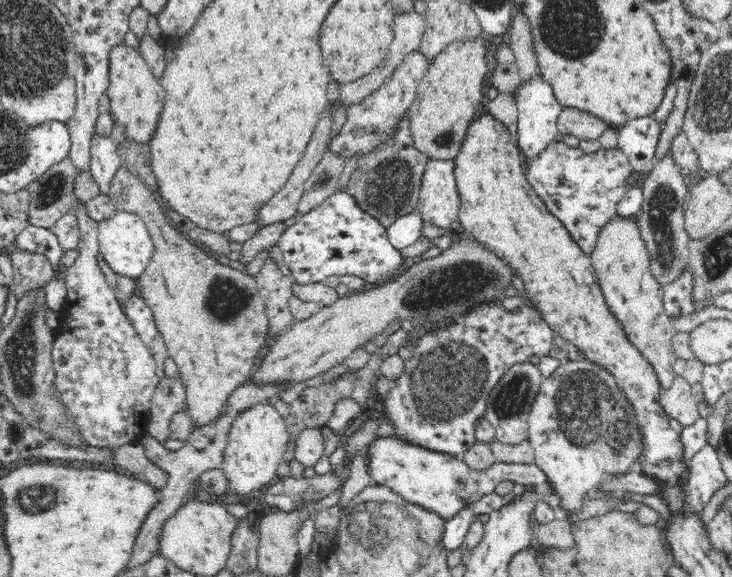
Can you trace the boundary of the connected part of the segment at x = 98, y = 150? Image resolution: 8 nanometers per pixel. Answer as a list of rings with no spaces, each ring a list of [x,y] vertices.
[[[94,135],[90,152],[90,173],[98,185],[100,195],[108,195],[116,171],[121,168],[121,158],[116,143],[110,136]]]

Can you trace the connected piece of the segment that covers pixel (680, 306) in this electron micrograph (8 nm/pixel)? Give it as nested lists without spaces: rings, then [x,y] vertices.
[[[688,268],[674,282],[667,284],[661,290],[663,307],[668,316],[682,316],[682,314],[693,314],[694,303],[692,303],[692,275]]]

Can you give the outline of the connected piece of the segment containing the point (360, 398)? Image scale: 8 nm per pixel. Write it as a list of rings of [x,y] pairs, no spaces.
[[[388,341],[384,346],[378,348],[374,354],[371,354],[371,361],[354,373],[344,373],[333,382],[326,382],[318,388],[306,388],[299,396],[297,401],[292,402],[291,412],[285,416],[286,427],[288,428],[290,449],[295,447],[298,436],[306,428],[322,429],[328,425],[329,418],[334,414],[336,406],[340,400],[354,400],[359,406],[366,405],[370,398],[372,388],[371,377],[379,373],[379,367],[382,362],[392,354],[392,346],[388,346]]]

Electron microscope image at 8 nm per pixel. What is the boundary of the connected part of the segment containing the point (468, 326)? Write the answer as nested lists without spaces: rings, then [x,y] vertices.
[[[528,302],[512,312],[502,309],[500,303],[486,303],[462,318],[448,322],[445,328],[432,330],[419,338],[416,344],[411,344],[414,358],[406,361],[404,376],[383,396],[387,415],[384,421],[391,427],[386,431],[410,444],[460,457],[477,442],[476,420],[484,415],[485,403],[493,387],[512,366],[528,361],[533,354],[539,357],[548,355],[555,335],[556,332]]]

